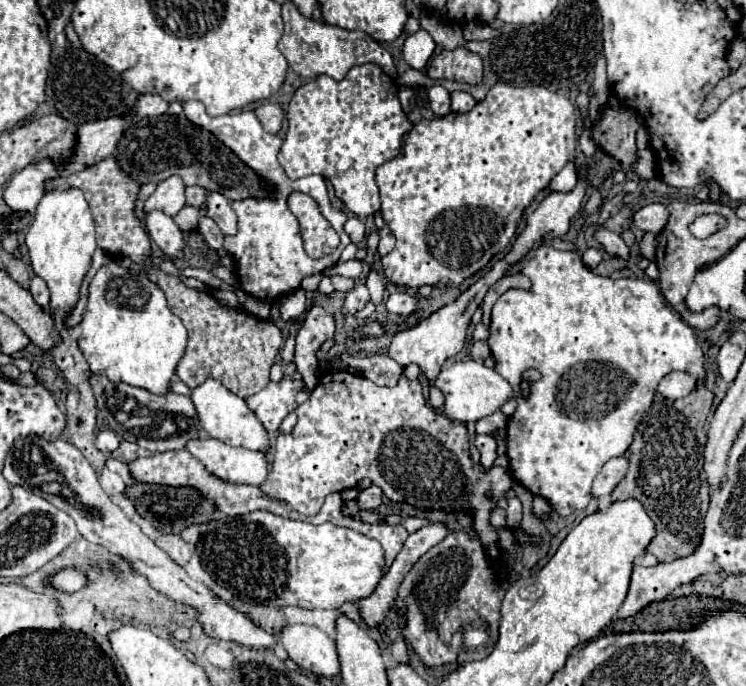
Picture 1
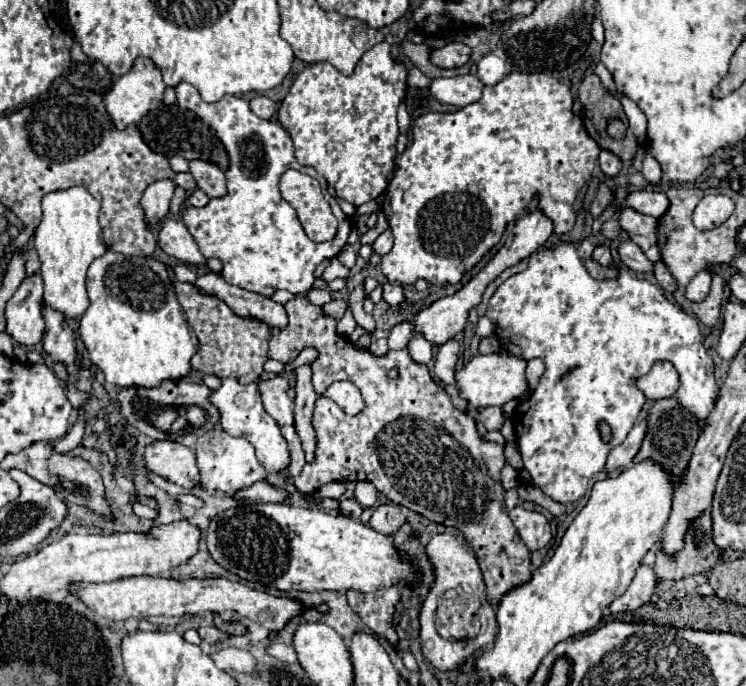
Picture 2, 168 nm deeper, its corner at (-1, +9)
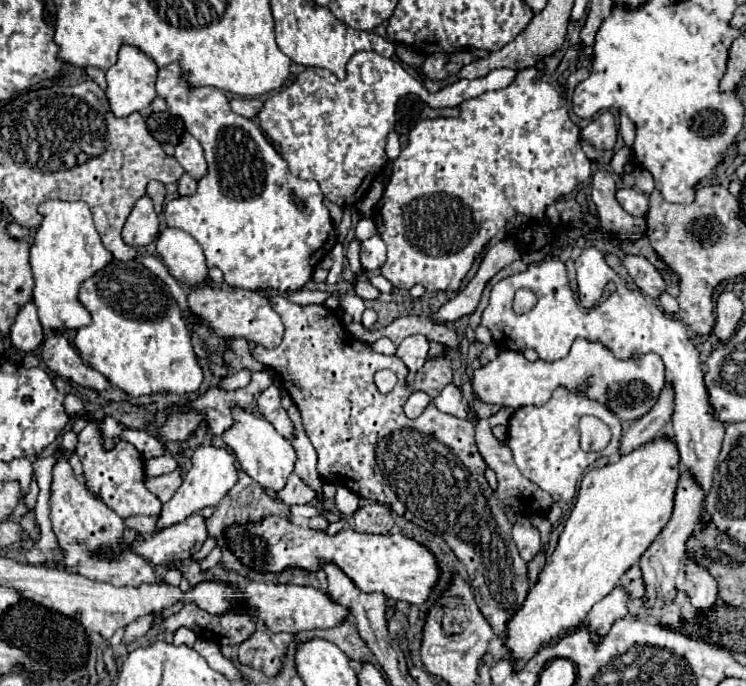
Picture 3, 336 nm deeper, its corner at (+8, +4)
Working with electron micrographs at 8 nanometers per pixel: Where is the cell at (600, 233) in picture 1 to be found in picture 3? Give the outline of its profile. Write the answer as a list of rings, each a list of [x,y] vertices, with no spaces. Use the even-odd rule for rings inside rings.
[[[625,255],[623,265],[627,267],[629,275],[633,277],[635,285],[651,299],[657,299],[665,291],[665,281],[661,279],[659,271],[641,255]]]

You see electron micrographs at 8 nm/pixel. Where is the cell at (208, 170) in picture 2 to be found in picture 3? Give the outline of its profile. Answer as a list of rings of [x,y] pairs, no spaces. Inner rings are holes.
[[[183,135],[183,141],[175,147],[175,159],[185,169],[185,173],[191,175],[195,181],[207,175],[207,161],[203,157],[203,149],[193,135]]]

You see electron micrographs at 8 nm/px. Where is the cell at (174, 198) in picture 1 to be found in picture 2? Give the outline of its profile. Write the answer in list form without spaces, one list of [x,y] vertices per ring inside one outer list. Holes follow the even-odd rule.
[[[158,180],[144,190],[140,204],[144,208],[146,224],[150,230],[156,228],[166,218],[172,194],[174,194],[174,182],[172,180]]]

